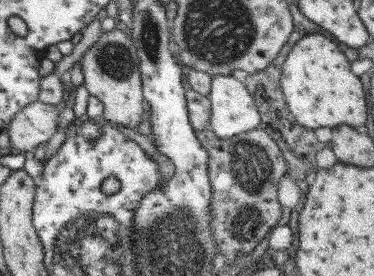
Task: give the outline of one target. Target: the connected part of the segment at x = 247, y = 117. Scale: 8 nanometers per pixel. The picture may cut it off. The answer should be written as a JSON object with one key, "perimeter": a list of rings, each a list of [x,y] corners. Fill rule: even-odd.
{"perimeter":[[[231,75],[211,76],[209,92],[207,95],[211,105],[211,120],[208,129],[212,129],[218,139],[228,139],[232,136],[250,131],[260,123],[260,115],[252,96],[245,84]]]}

